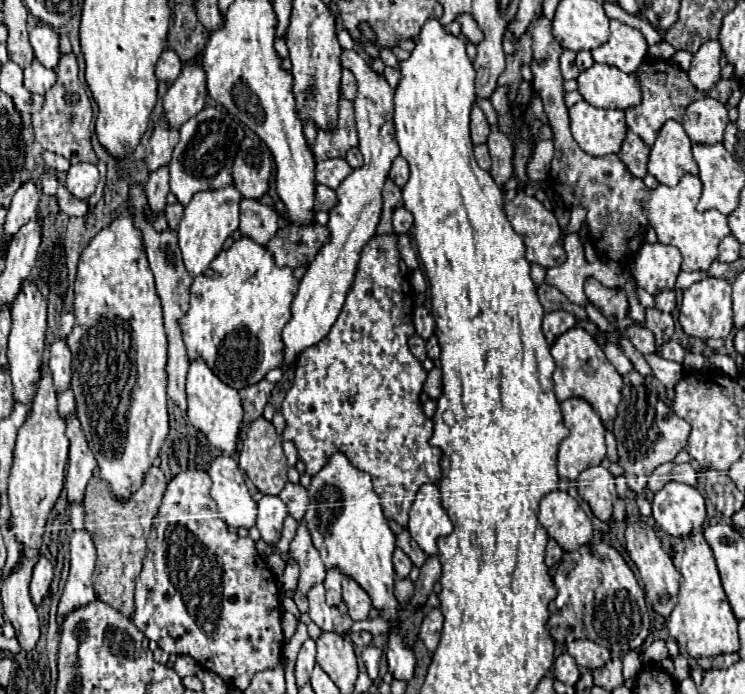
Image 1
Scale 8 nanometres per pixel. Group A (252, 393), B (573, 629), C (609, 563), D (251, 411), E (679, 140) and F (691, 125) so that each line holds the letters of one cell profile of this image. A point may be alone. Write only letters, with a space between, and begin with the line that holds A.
A D
B C
E
F

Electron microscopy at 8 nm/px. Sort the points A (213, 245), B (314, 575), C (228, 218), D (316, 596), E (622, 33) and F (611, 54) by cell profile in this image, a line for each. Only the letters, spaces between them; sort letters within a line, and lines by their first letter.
A C
B
D
E F

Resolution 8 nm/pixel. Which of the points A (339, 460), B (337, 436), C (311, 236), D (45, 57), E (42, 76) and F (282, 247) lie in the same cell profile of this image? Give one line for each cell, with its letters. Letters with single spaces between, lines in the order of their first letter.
A
B
C F
D
E

